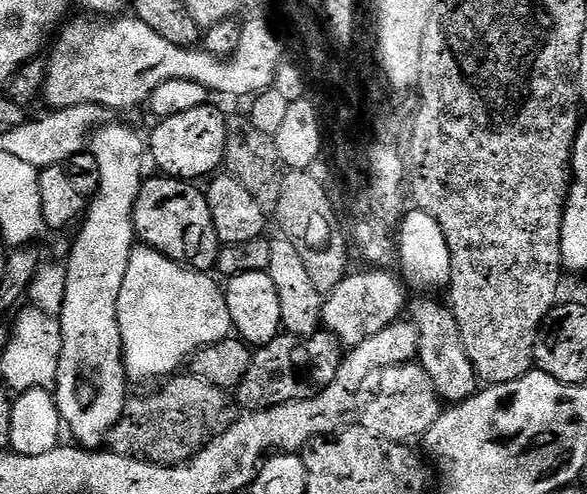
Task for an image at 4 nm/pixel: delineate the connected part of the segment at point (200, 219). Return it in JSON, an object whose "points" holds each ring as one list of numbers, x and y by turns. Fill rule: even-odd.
{"points":[[166,175,148,176,144,180,141,191,137,195,135,204,135,235,140,242,143,241,151,249,156,249,156,254,167,257,171,261,176,261,178,265,186,265,189,269,200,271,211,271,218,266,219,236,213,227,213,215,209,211,207,194,198,184,189,181,180,181,178,177,168,177]]}

